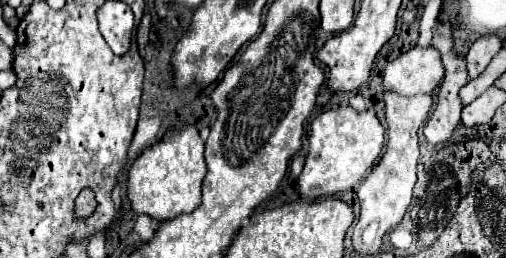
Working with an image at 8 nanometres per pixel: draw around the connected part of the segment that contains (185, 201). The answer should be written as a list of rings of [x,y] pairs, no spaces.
[[[194,125],[182,131],[170,131],[162,143],[148,147],[128,171],[128,201],[138,215],[150,215],[156,221],[170,221],[178,213],[190,213],[200,203],[200,185],[206,175],[204,141]]]

